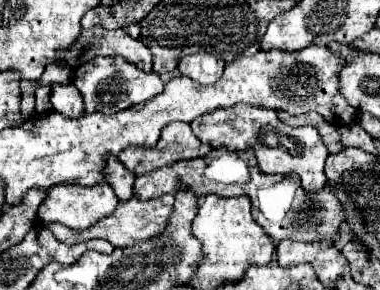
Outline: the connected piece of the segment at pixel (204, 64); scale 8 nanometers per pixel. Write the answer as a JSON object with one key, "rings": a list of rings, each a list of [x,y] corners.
{"rings":[[[197,52],[191,56],[183,56],[179,60],[179,66],[183,76],[199,82],[199,84],[215,84],[223,76],[225,62],[213,54]]]}

